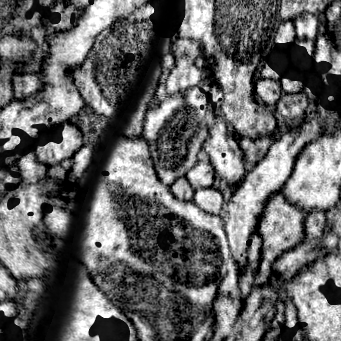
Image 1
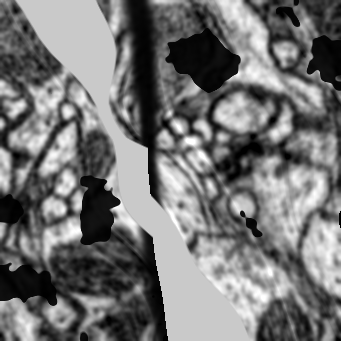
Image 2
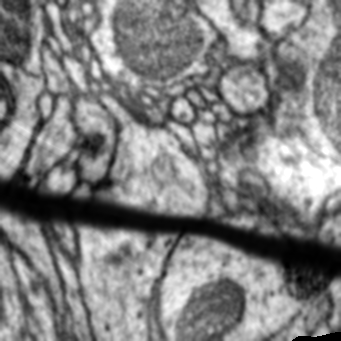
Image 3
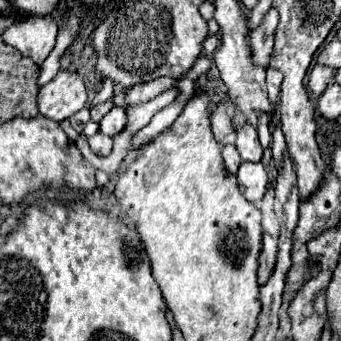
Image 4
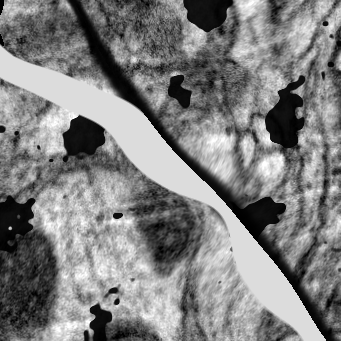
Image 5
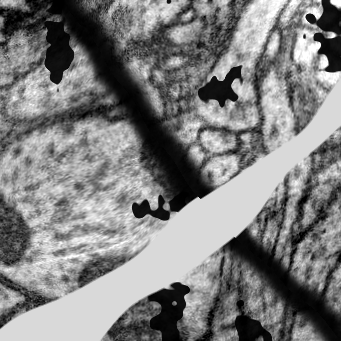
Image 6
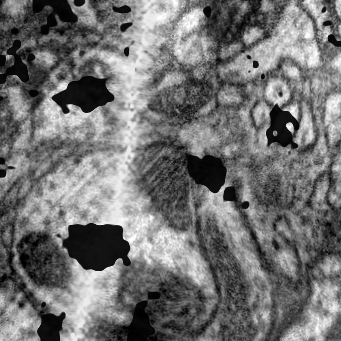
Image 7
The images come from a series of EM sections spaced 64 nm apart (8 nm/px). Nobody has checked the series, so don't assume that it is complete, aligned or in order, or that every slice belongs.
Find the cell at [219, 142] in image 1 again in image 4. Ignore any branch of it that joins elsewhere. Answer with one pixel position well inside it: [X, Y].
[246, 84]

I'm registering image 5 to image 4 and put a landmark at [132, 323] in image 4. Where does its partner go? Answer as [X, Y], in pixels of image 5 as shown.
[156, 325]

